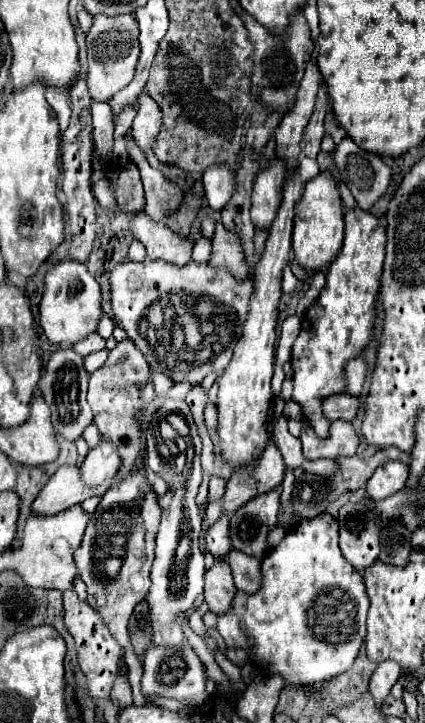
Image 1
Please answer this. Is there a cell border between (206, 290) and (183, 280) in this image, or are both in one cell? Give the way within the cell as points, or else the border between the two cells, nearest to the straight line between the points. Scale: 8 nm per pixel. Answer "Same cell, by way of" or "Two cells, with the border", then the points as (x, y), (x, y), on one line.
Same cell, by way of (194, 287)

